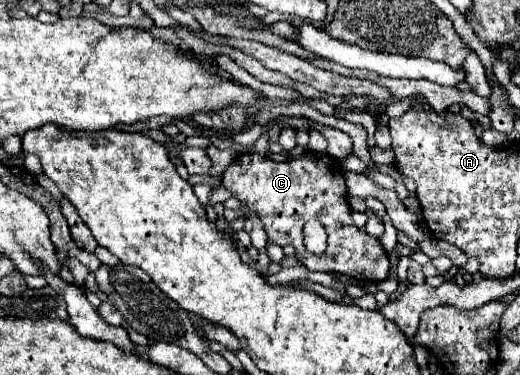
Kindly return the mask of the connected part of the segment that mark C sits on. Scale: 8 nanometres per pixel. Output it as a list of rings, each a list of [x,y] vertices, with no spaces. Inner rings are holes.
[[[306,152],[302,158],[288,162],[274,162],[260,154],[240,154],[222,174],[222,184],[234,198],[256,212],[268,240],[278,246],[292,244],[296,248],[298,262],[302,262],[308,270],[336,270],[338,274],[352,276],[360,282],[382,282],[388,278],[390,260],[380,240],[354,226],[346,200],[346,182],[340,160],[318,152]],[[310,218],[320,220],[328,232],[328,250],[322,256],[310,254],[302,242],[302,226]]]

